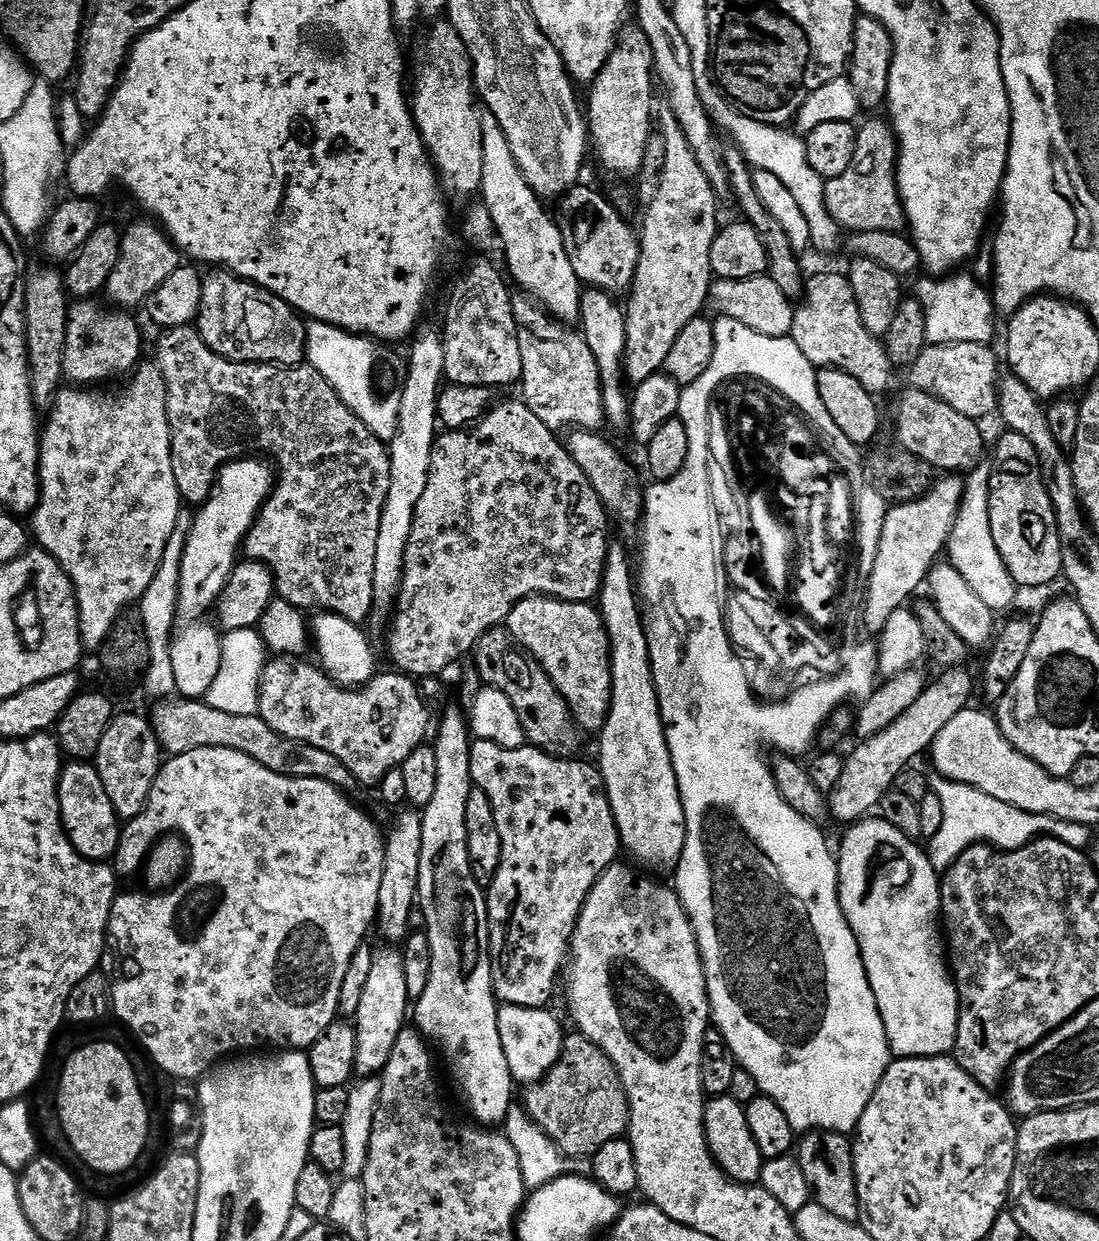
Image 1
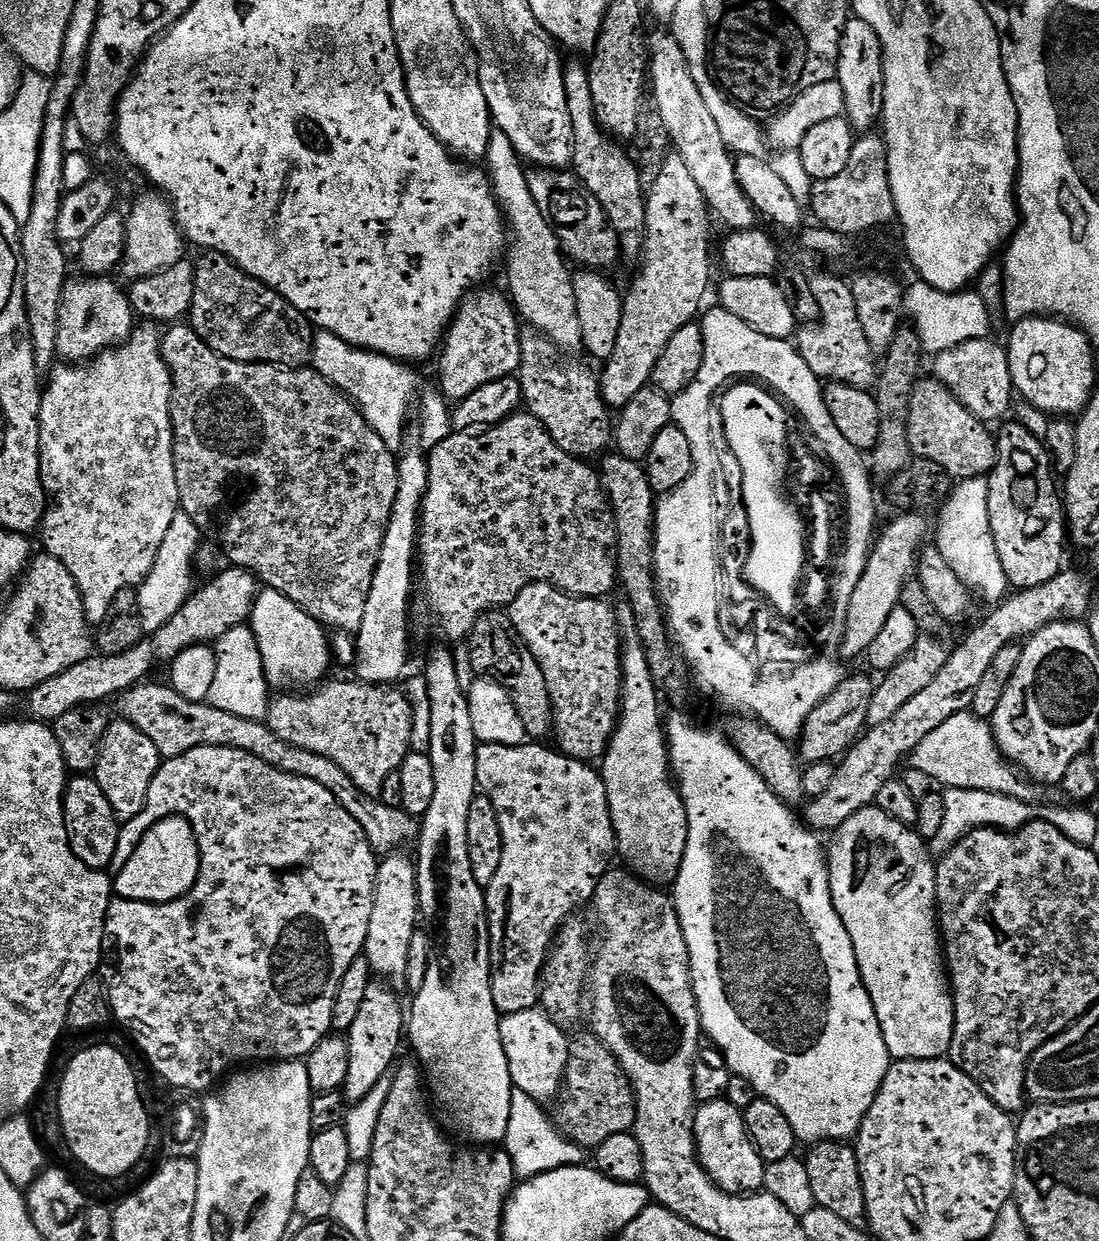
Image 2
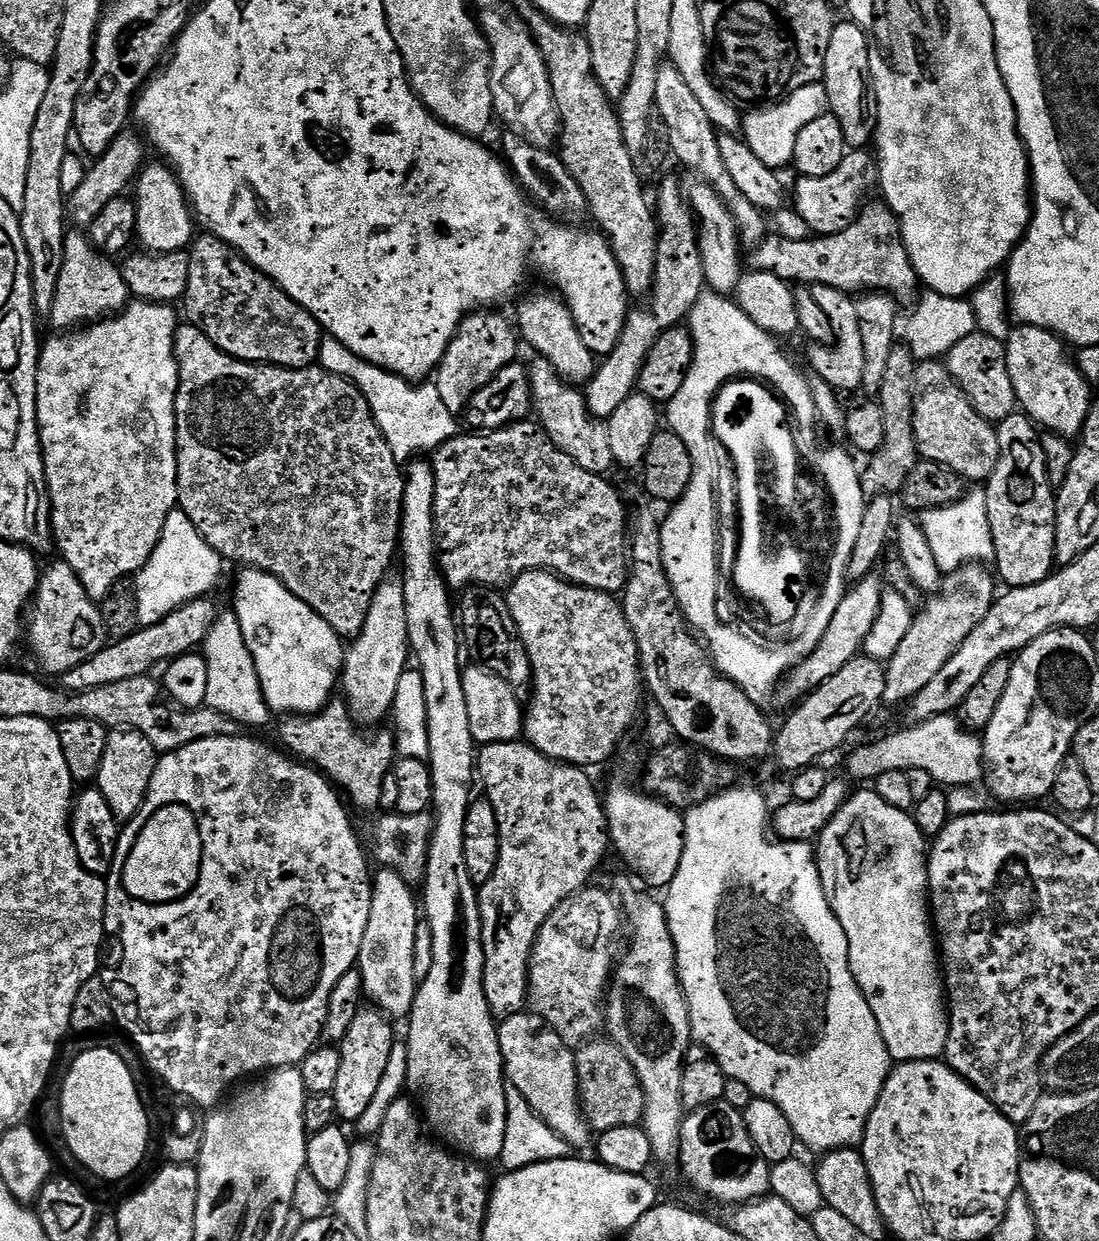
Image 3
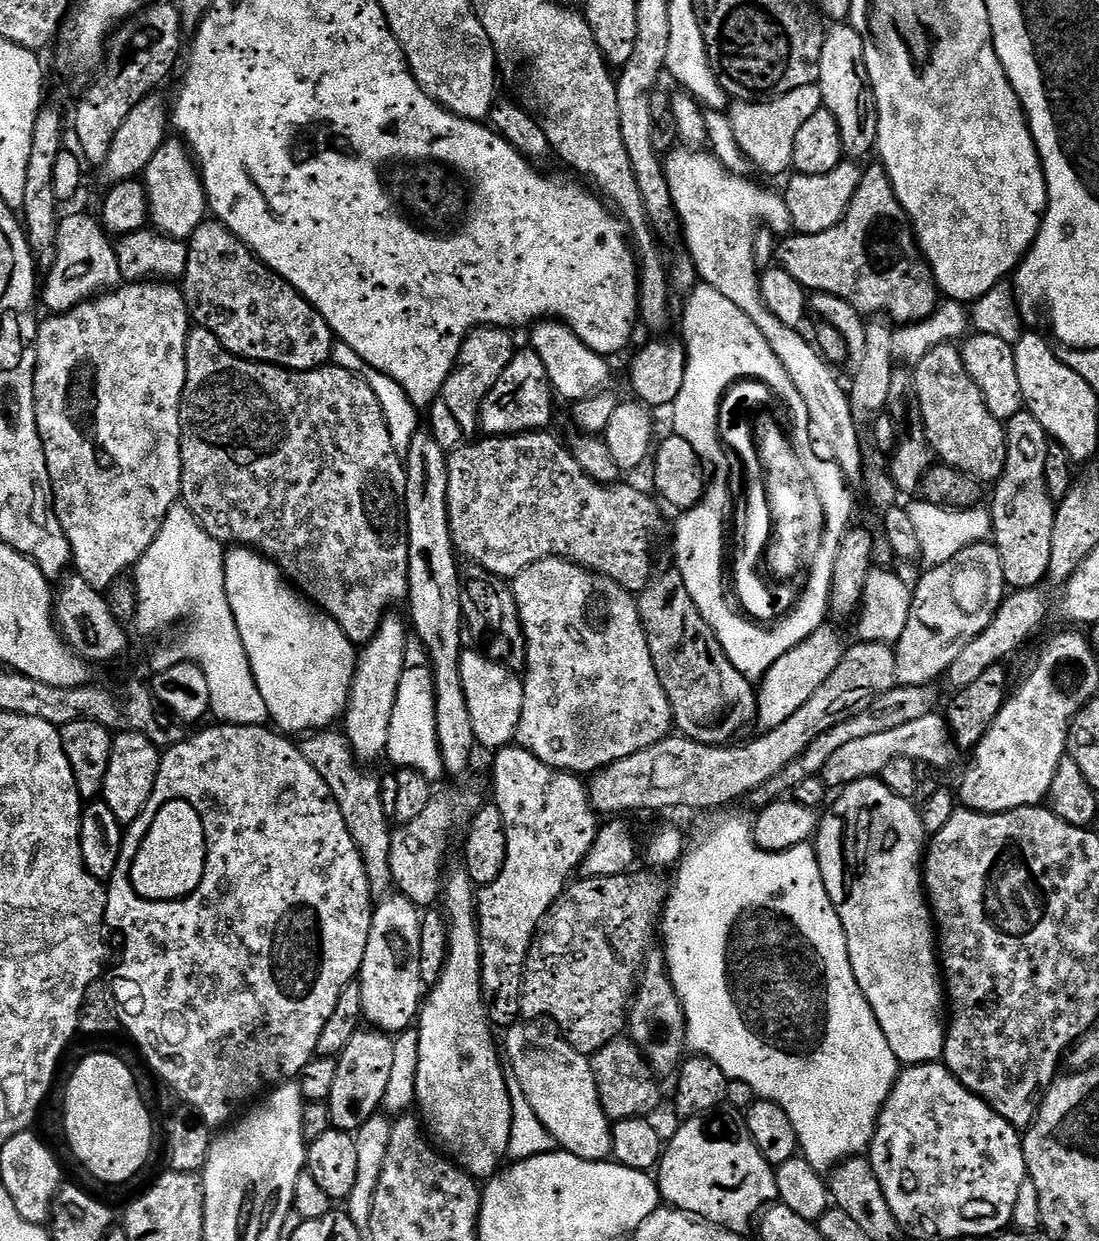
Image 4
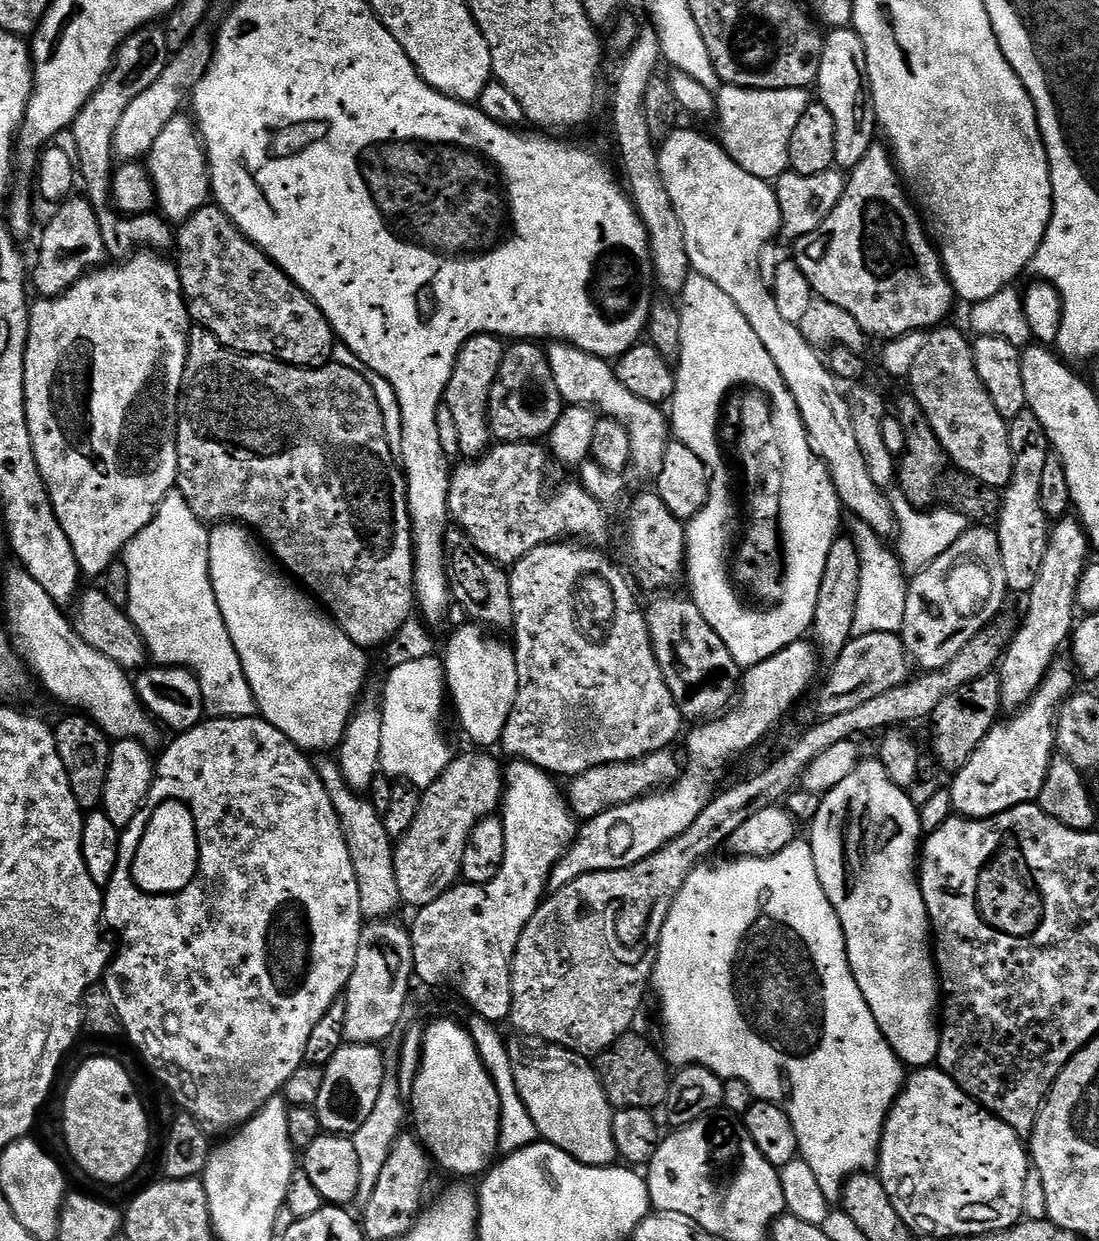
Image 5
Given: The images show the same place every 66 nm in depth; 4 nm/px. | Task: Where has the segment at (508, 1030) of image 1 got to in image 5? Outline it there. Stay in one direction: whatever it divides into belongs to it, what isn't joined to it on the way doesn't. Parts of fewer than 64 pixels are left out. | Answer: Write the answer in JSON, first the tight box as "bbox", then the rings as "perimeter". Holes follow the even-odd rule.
{"bbox":[508,1039,618,1168],"perimeter":[[[509,1039],[508,1053],[514,1066],[514,1082],[518,1082],[518,1094],[522,1094],[522,1102],[526,1102],[526,1110],[530,1110],[530,1118],[534,1118],[534,1126],[538,1126],[541,1137],[570,1154],[579,1164],[599,1168],[615,1165],[618,1157],[612,1129],[614,1109],[606,1098],[599,1071],[594,1067],[593,1061],[560,1044],[532,1043],[536,1044],[523,1044],[520,1040]]]}

